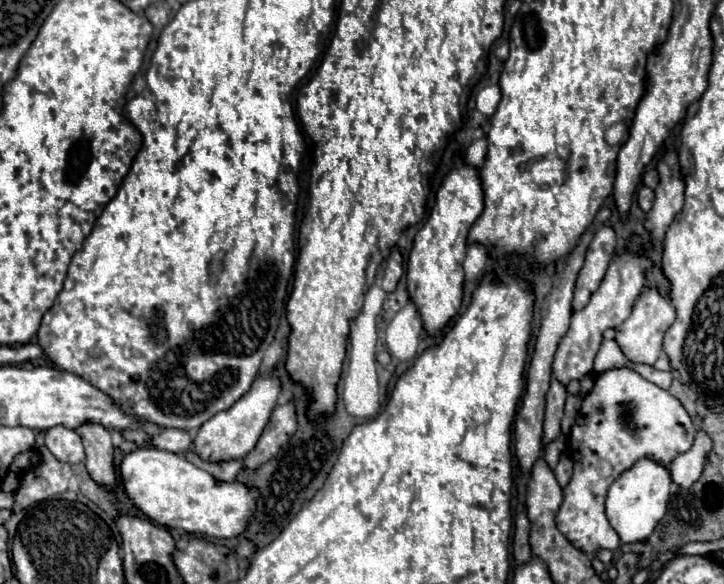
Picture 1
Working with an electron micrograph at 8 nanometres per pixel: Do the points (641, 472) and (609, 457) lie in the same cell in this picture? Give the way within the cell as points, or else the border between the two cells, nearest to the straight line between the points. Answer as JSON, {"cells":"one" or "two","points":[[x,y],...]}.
{"cells":"two","points":[[622,544],[619,535],[611,526],[606,515],[606,497],[609,488],[623,472],[633,468],[639,460],[655,460],[661,466],[667,467]]}

